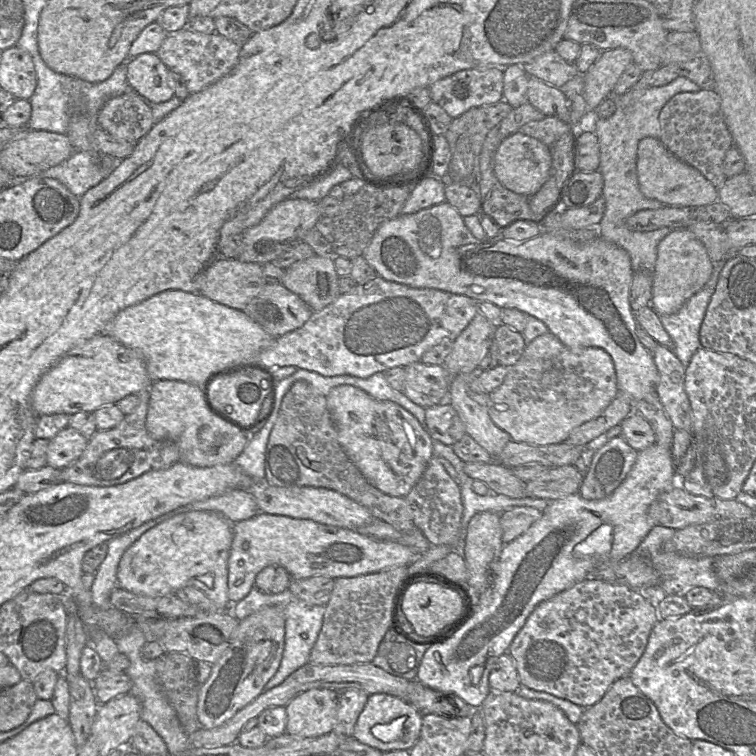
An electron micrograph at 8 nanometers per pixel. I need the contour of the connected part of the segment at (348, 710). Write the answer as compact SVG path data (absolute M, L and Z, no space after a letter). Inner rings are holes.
M348 688L340 693L336 723L333 732L341 737L351 737L357 719L370 695L356 688Z

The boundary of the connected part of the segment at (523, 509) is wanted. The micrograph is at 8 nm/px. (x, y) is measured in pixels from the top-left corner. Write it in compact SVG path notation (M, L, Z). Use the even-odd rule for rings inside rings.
M517 506L503 512L500 516L503 544L510 543L535 523L542 511L528 506Z

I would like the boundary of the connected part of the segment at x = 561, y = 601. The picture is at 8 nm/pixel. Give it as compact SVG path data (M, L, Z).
M584 580L539 603L512 640L507 653L515 662L521 685L587 708L600 701L613 682L630 674L659 619L657 610L636 590L601 580Z

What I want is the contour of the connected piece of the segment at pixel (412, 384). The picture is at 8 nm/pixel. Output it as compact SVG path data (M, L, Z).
M419 361L403 368L406 379L402 393L413 403L429 408L447 401L450 380L443 366Z

